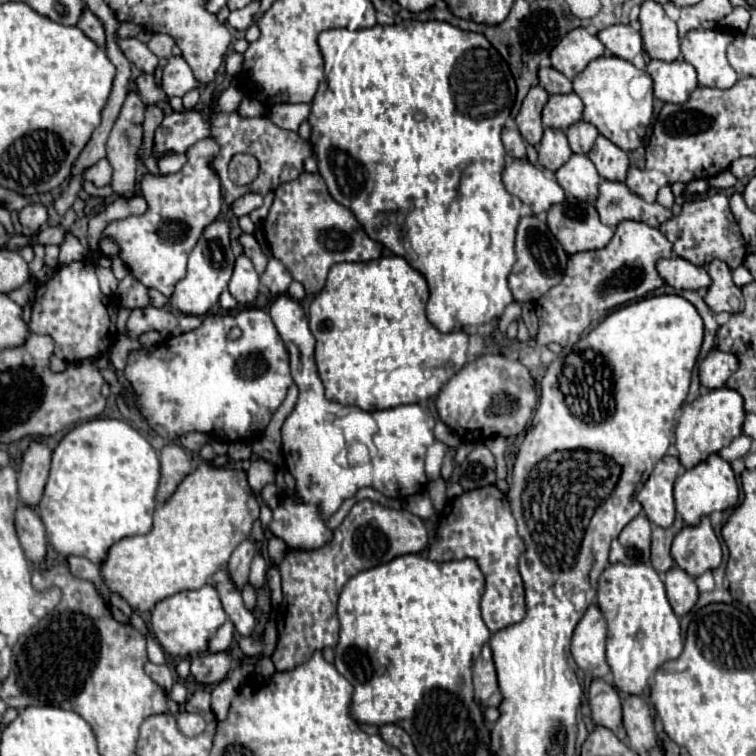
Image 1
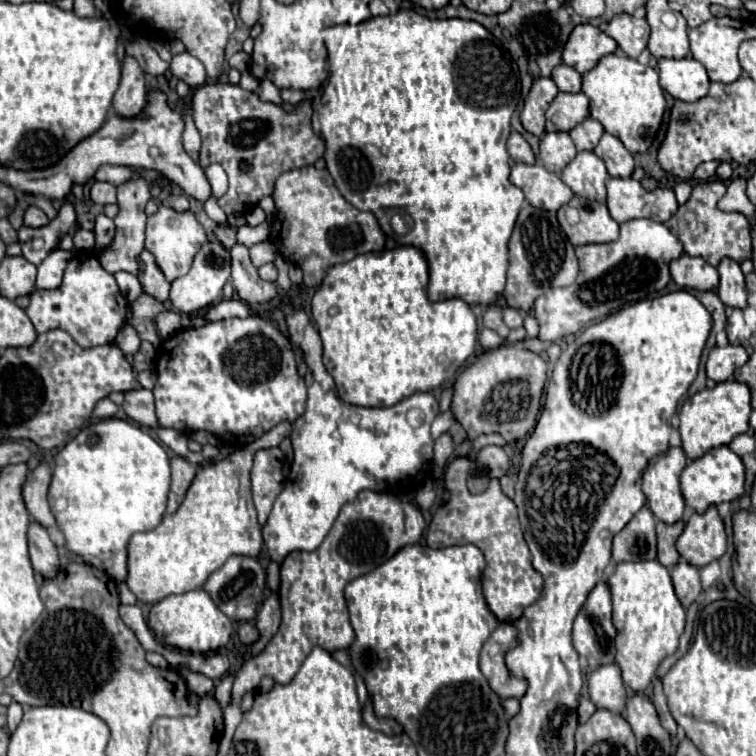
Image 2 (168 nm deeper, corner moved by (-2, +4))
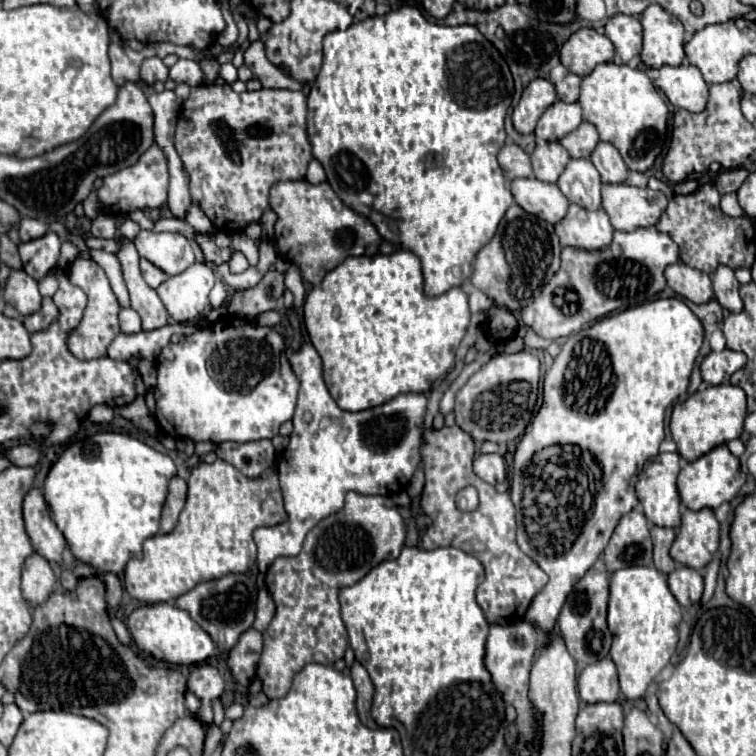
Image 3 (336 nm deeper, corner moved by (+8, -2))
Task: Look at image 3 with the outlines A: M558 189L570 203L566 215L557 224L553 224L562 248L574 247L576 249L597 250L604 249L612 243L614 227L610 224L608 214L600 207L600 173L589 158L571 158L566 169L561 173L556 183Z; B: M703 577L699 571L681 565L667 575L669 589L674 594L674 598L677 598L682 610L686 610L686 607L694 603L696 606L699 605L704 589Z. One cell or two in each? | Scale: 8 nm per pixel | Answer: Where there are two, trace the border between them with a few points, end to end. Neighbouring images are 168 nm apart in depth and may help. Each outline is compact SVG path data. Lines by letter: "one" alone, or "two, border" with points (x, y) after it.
A: two, border (576, 205), (579, 204), (589, 210), (597, 210)
B: one

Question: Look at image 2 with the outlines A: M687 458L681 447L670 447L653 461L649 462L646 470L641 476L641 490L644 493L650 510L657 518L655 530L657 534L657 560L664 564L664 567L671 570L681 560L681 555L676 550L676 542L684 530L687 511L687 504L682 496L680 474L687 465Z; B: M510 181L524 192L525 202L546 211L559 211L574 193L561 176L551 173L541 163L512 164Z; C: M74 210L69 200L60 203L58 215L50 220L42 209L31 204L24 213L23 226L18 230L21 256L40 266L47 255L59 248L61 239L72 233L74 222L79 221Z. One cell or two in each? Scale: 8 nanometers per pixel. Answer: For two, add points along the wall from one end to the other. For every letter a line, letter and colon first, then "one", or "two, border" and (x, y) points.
A: two, border (684, 519), (671, 523), (657, 520)
B: one
C: two, border (51, 220), (42, 226), (23, 226)

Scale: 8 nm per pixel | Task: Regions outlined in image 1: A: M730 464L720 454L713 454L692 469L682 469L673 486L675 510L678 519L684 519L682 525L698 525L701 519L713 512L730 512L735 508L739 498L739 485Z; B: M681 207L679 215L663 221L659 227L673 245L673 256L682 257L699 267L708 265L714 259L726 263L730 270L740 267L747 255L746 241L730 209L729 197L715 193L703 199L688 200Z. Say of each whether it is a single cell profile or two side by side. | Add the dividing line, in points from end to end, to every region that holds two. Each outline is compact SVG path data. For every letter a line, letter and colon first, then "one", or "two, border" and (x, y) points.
A: one
B: one

